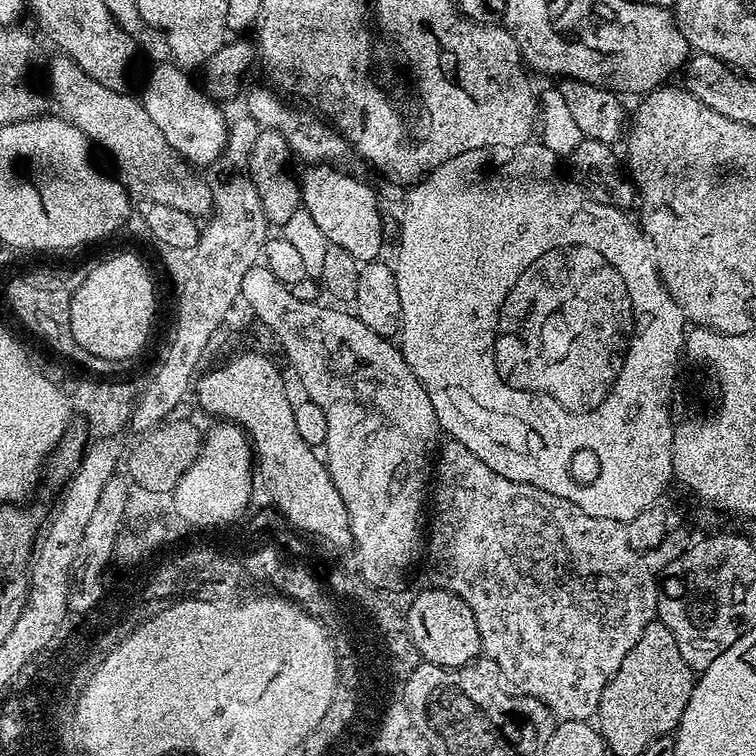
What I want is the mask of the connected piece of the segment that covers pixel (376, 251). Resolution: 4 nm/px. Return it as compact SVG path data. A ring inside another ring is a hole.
M317 164L307 170L309 172L302 176L300 184L302 207L310 212L328 243L342 246L342 250L354 254L354 258L361 262L377 259L384 244L384 220L380 217L382 204L377 189L336 166Z

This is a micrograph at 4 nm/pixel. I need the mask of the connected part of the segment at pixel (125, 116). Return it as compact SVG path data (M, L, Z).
M56 54L56 57L48 64L48 88L50 98L56 102L59 115L69 120L82 134L88 136L89 141L97 149L112 155L112 160L116 163L119 179L133 197L141 196L141 201L150 204L161 204L162 206L175 206L178 210L186 210L186 214L197 218L204 218L212 211L212 191L207 179L200 176L195 167L183 160L175 150L162 138L162 130L154 126L154 121L150 119L150 114L146 114L143 103L136 100L128 92L110 90L110 86L102 86L102 82L94 82L78 62L74 62L69 56Z

